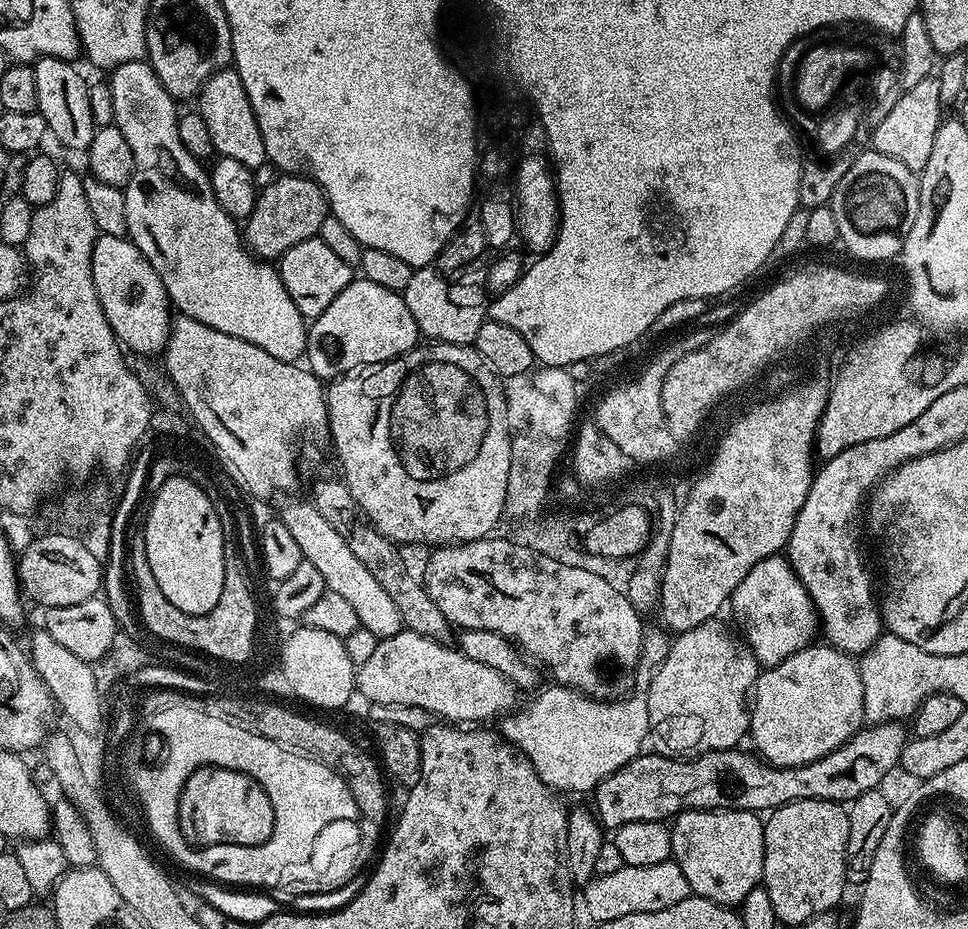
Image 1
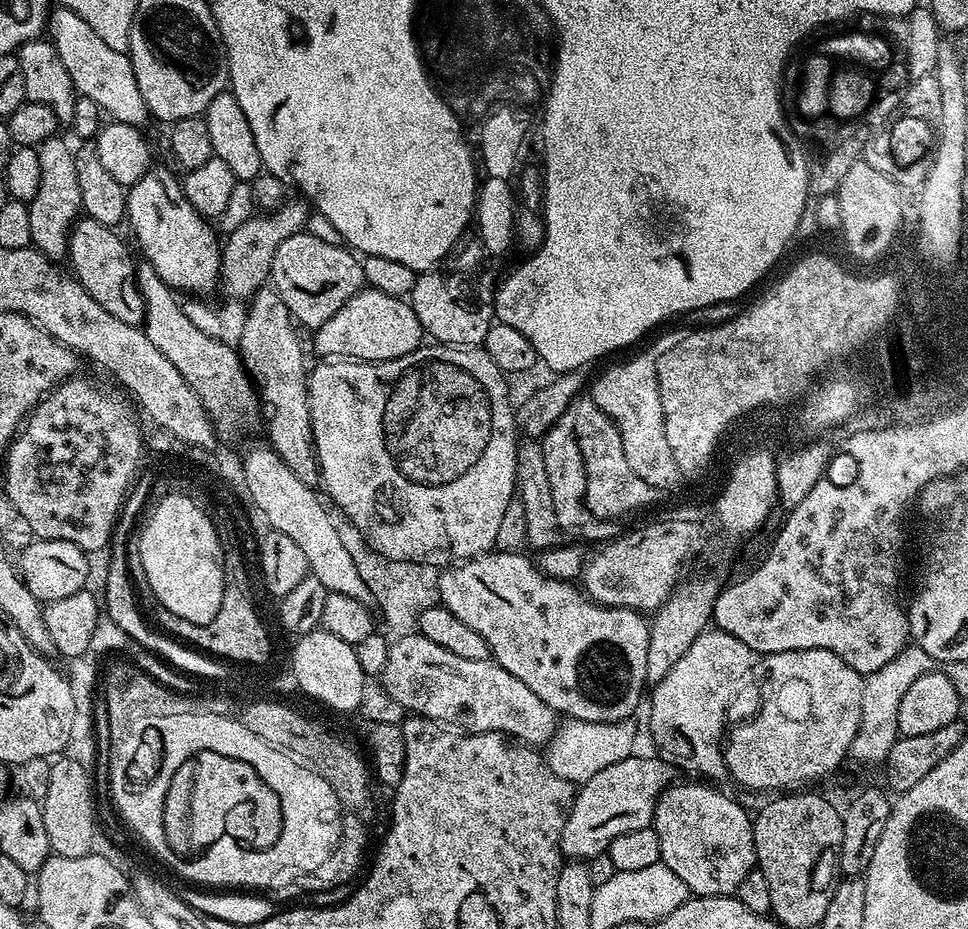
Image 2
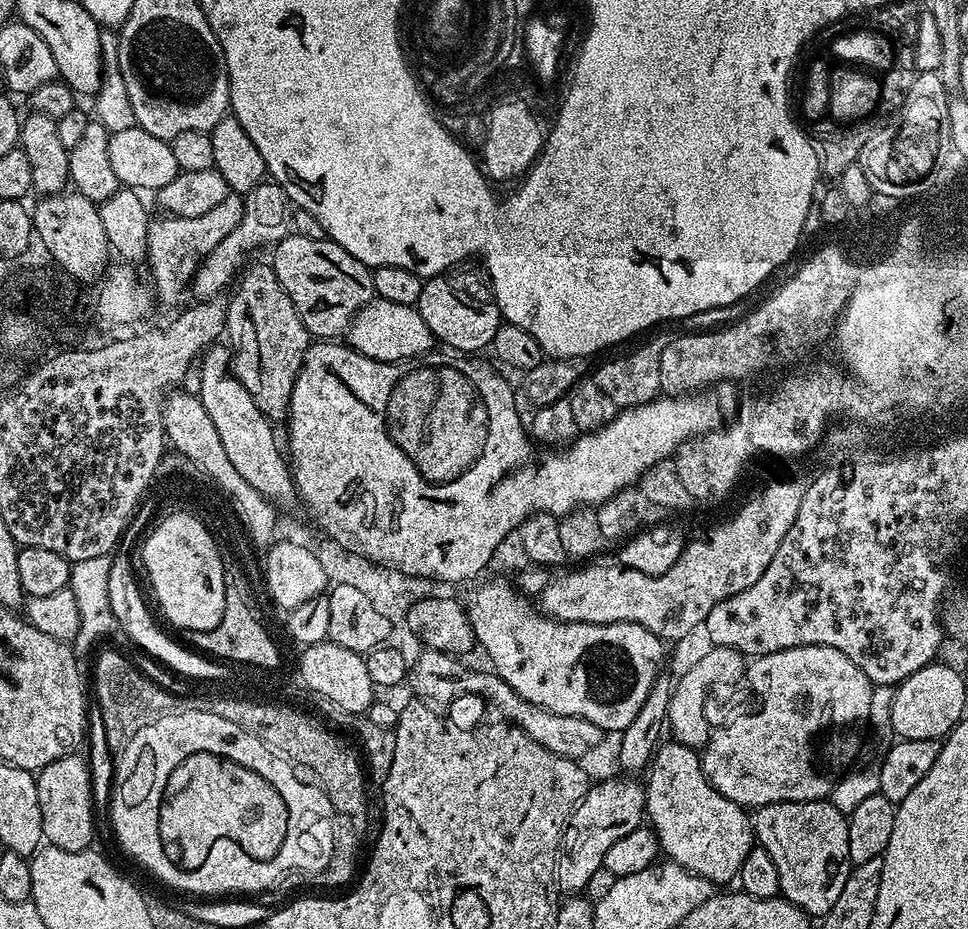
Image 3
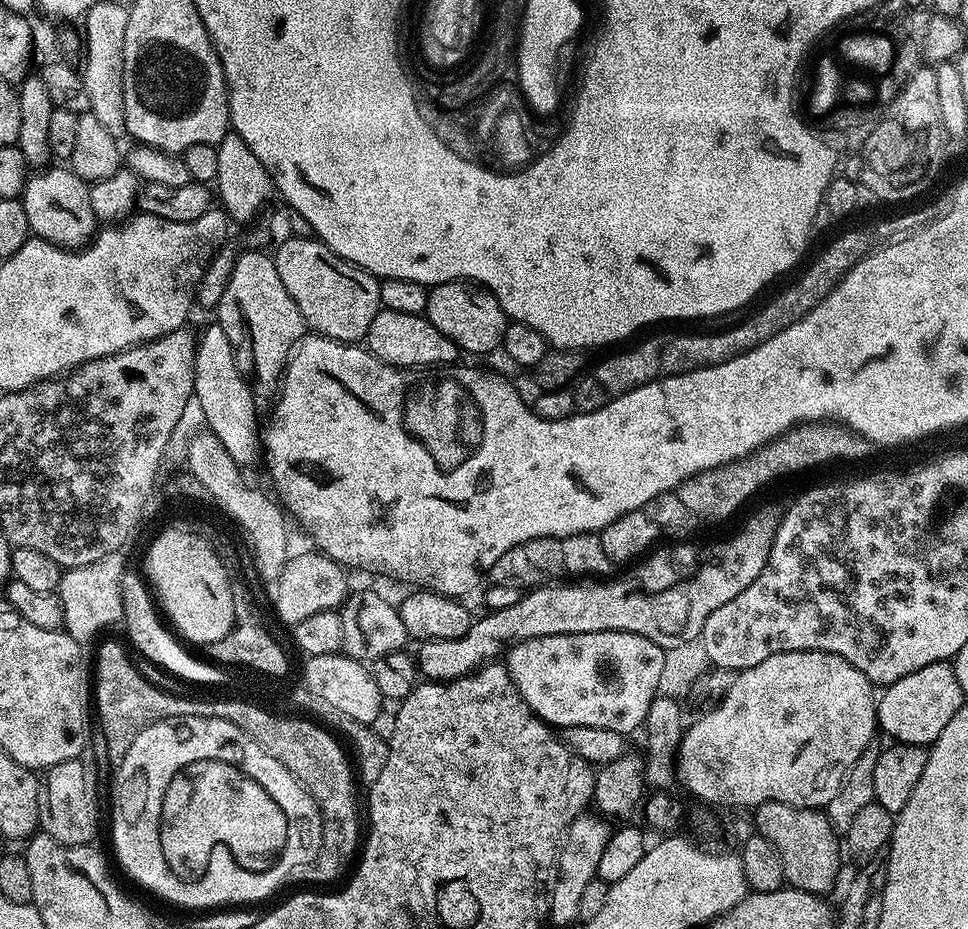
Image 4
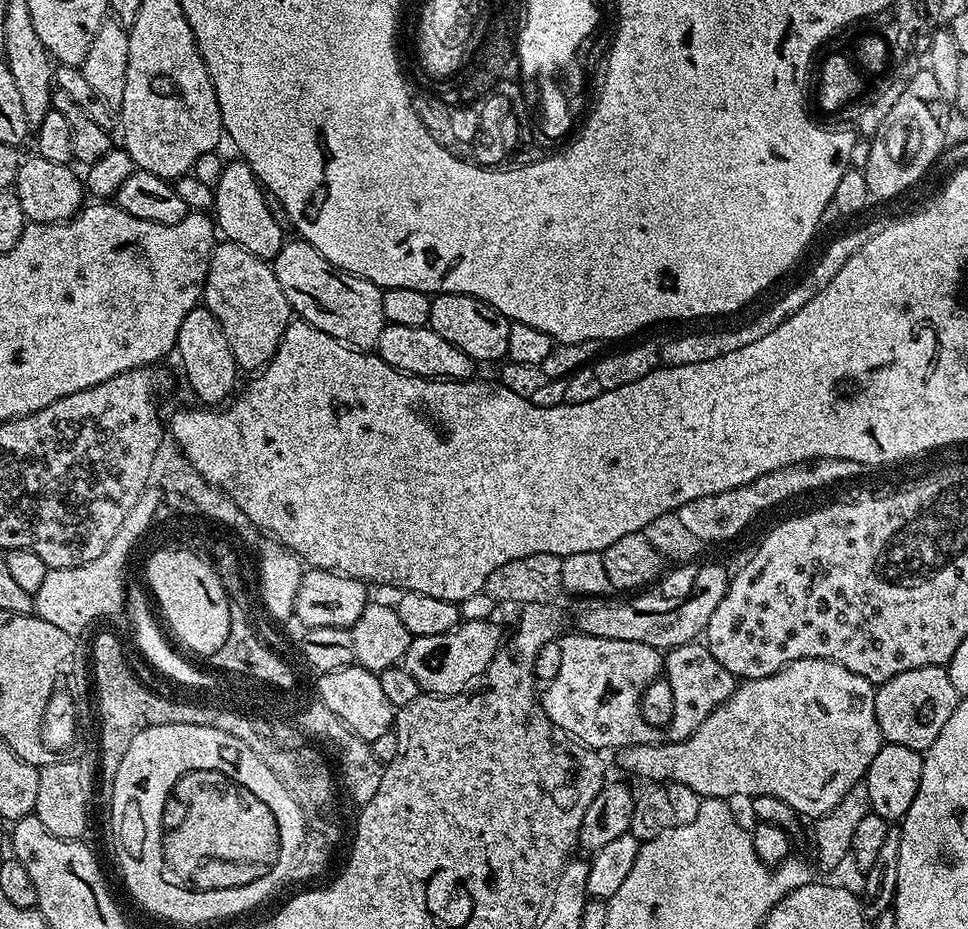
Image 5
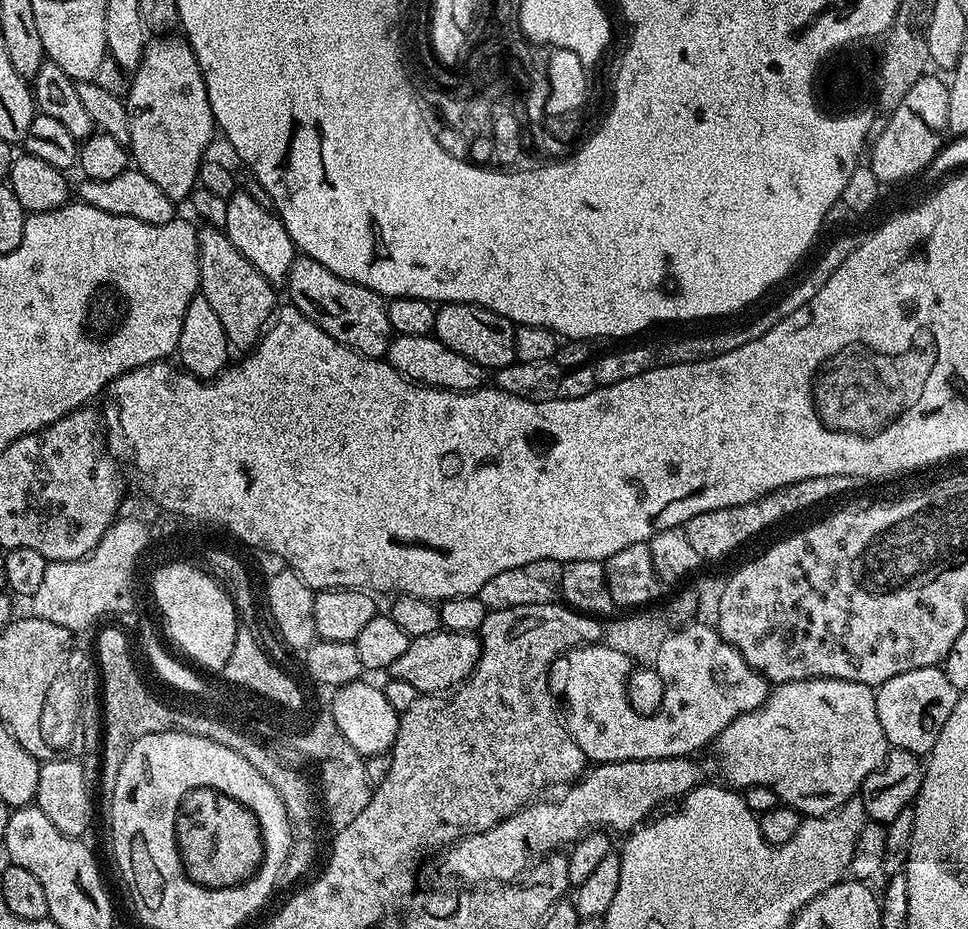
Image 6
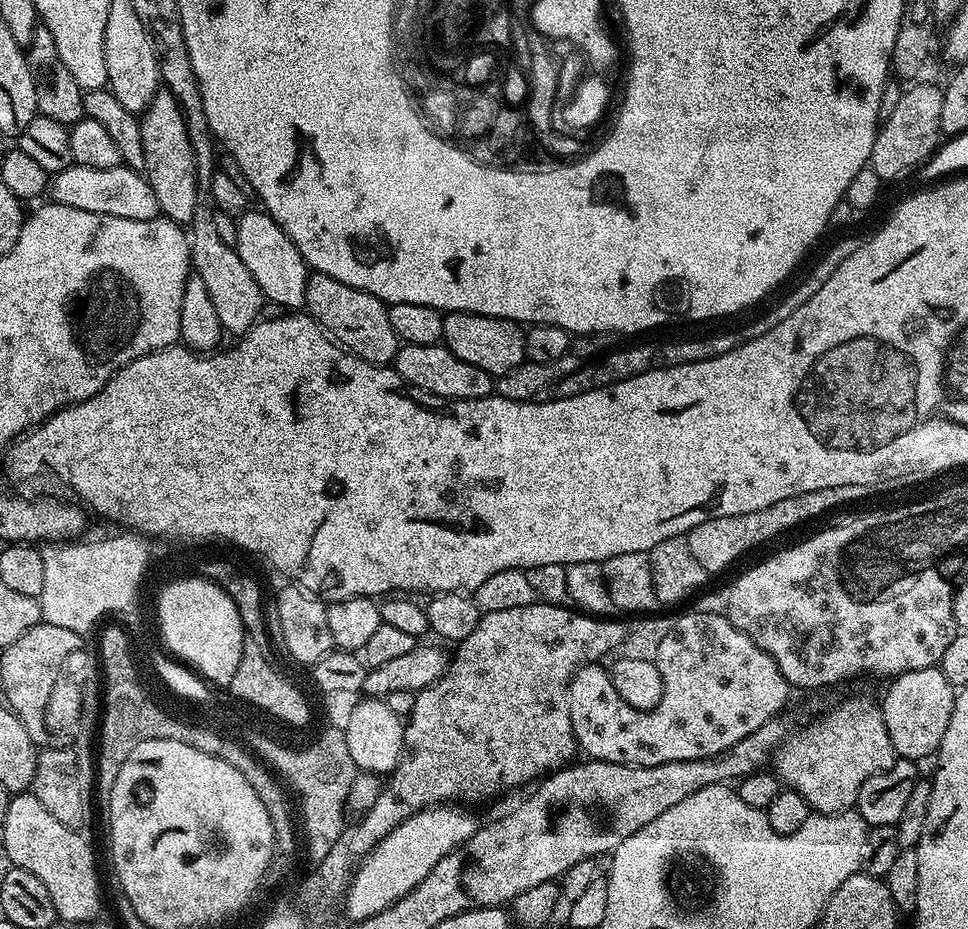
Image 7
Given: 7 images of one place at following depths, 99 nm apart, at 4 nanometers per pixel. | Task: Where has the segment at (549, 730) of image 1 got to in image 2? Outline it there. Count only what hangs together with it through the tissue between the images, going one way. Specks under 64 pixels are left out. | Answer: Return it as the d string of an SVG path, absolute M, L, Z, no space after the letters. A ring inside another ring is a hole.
M565 719L546 745L546 759L550 770L560 778L566 778L573 786L585 784L598 770L622 762L622 758L633 755L636 748L636 728L631 719L619 720L613 724Z

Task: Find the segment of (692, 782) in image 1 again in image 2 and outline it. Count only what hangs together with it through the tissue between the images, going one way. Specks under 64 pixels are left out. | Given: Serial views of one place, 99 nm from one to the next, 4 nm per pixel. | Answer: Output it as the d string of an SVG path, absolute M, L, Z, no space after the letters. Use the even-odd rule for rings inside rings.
M633 754L622 758L622 762L614 762L614 766L606 766L606 770L598 770L594 778L579 785L576 799L572 801L572 809L568 811L560 839L560 851L565 857L581 862L590 861L596 856L605 855L610 842L614 842L614 838L620 837L621 834L631 834L633 830L652 827L658 798L661 792L677 779L676 773L678 772L667 759L659 755L656 755L657 757L640 755Z

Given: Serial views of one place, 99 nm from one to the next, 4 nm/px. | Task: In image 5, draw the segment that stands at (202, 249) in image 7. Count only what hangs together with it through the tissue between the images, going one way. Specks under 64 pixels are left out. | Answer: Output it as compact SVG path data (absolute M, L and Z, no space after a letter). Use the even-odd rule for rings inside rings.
M231 242L217 243L212 251L208 277L204 283L203 307L208 308L218 318L222 330L226 334L226 342L230 342L230 350L236 359L237 369L244 368L248 374L256 374L263 369L265 364L272 361L272 355L278 350L282 338L286 334L288 325L294 319L294 313L282 286L278 286L278 278L274 274L271 263L246 250L242 246Z

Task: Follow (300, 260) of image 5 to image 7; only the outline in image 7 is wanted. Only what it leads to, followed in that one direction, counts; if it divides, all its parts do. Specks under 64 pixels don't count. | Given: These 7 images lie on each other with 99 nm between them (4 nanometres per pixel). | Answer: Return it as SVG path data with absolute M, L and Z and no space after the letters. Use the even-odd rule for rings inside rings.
M313 271L306 282L304 308L307 315L318 321L337 344L354 355L381 366L391 365L395 361L396 351L402 342L394 334L394 326L390 326L388 305L374 298L374 294L366 294L354 286L346 286L346 282L338 282L338 278Z

